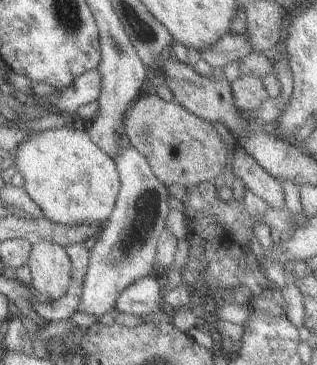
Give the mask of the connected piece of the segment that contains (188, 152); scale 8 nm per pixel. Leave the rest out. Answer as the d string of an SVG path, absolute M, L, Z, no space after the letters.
M151 90L141 92L137 98L131 101L124 112L120 131L127 136L131 147L143 155L153 176L165 187L171 184L192 187L200 182L213 183L215 176L226 171L225 167L229 162L227 159L228 148L221 142L221 138L212 123L185 110L177 101L164 101Z

